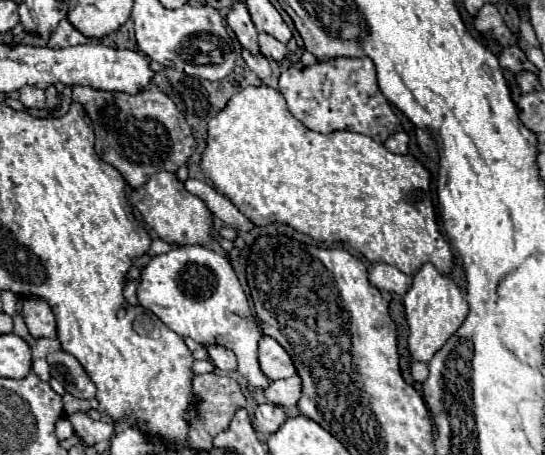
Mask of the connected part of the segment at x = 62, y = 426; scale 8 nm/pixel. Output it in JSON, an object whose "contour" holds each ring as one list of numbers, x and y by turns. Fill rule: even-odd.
{"contour":[[61,417,61,419,55,423,55,433,57,433,59,439,67,439,67,437,71,437,75,431,73,431,71,421,69,421,67,417]]}

